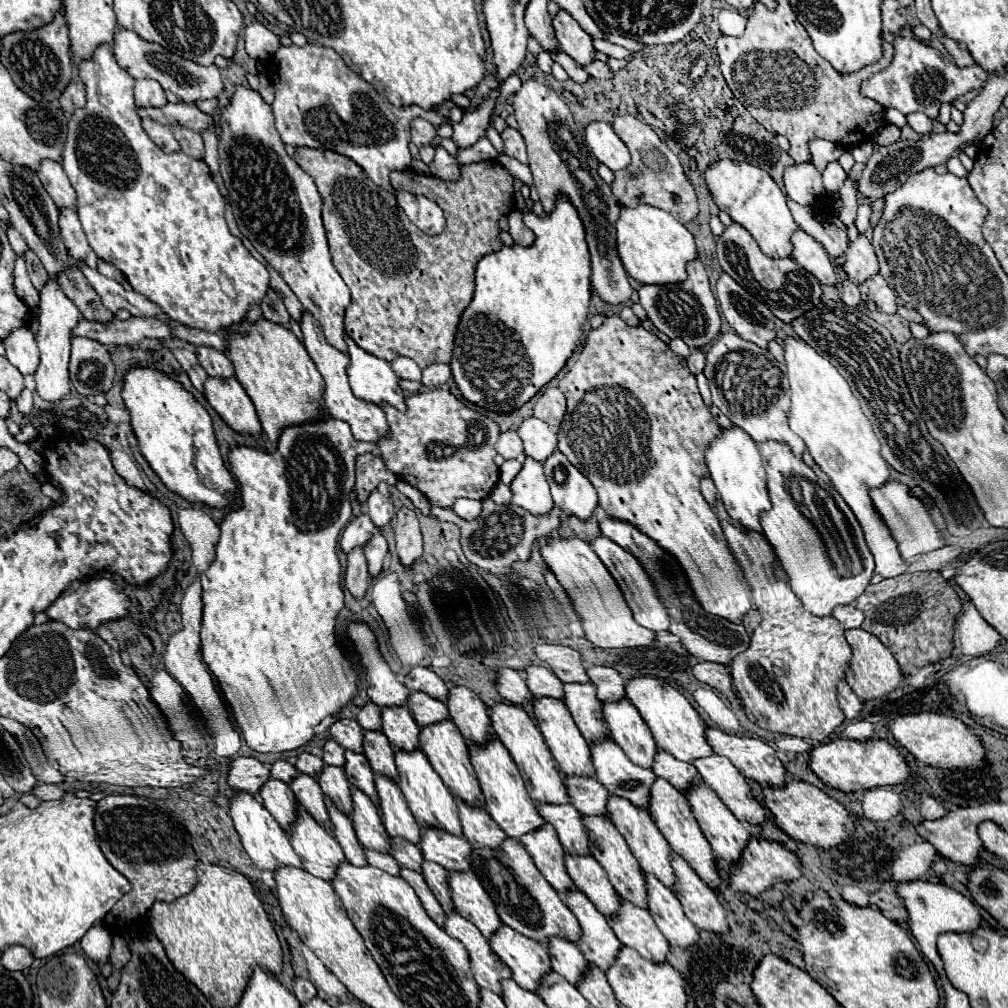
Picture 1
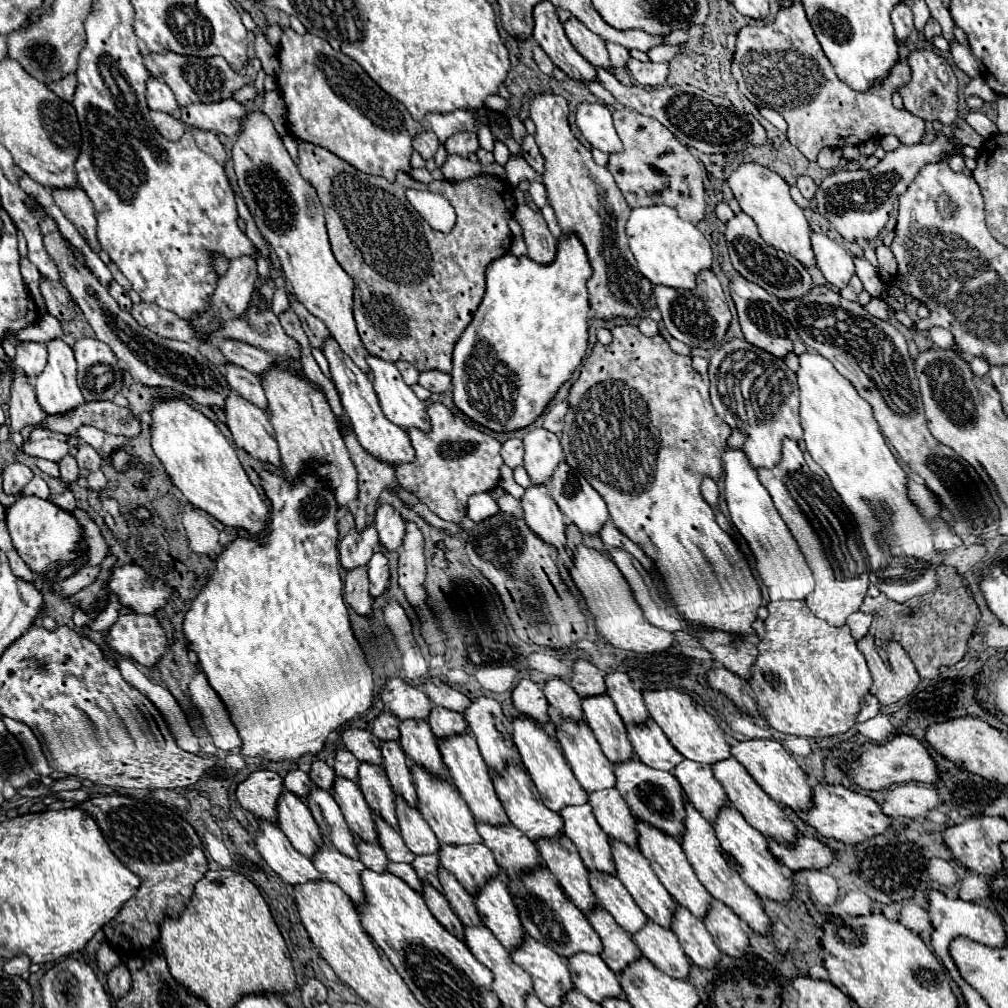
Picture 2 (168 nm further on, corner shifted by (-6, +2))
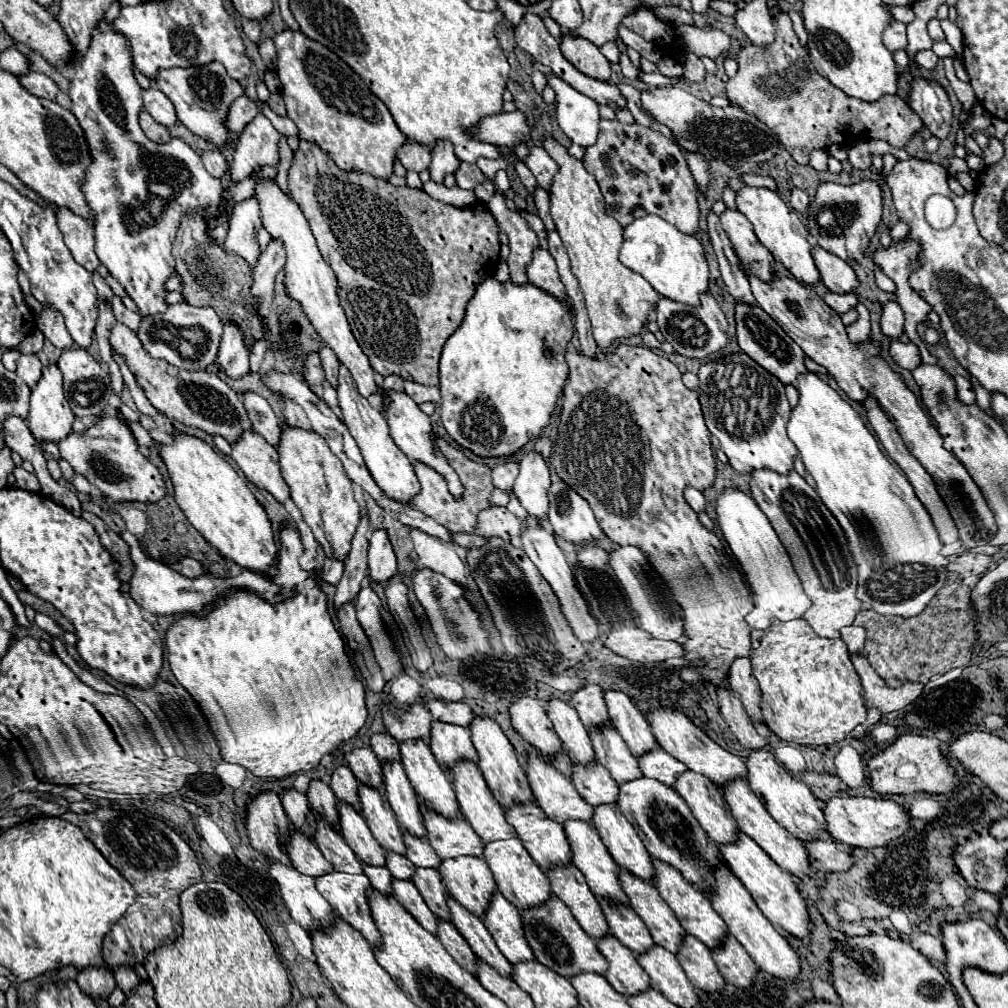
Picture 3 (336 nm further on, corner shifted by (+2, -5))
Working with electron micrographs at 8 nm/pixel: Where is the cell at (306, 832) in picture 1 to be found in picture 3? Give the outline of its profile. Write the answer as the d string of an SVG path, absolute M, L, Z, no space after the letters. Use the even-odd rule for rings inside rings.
M329 872L317 876L315 884L339 918L349 922L355 930L359 930L371 944L377 946L381 942L381 936L369 914L365 894L365 890L369 888L369 878L365 874Z

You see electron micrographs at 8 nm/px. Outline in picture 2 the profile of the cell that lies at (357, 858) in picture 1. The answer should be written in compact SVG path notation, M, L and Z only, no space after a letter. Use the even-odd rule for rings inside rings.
M359 841L357 843L357 849L359 849L359 855L361 855L361 863L375 871L375 873L385 873L387 871L387 863L389 859L385 857L385 851L377 845L377 843L365 843L365 841Z

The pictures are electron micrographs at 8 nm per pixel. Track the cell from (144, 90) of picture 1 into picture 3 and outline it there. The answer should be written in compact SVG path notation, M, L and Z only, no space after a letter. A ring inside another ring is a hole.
M151 86L149 90L143 90L143 108L153 116L155 122L163 126L171 126L177 120L171 100L159 88Z

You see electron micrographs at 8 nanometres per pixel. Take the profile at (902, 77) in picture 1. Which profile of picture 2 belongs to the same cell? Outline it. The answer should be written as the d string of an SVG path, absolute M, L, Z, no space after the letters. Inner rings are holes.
M913 51L907 59L911 67L911 81L899 89L903 97L903 105L909 113L925 119L925 121L941 121L943 125L951 125L957 119L957 77L949 63L935 55L933 51Z

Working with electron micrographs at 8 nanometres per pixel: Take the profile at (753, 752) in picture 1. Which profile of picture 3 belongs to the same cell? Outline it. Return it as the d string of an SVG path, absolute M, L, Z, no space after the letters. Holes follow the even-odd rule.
M753 750L745 758L745 766L747 766L747 780L751 790L759 796L759 800L765 804L767 812L775 818L777 824L787 828L793 836L801 838L803 842L817 840L821 834L825 834L825 818L819 800L799 778L789 774L769 750Z

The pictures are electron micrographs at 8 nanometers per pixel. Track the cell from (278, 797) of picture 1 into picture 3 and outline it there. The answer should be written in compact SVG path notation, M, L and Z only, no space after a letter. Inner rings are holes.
M289 828L289 842L287 842L287 852L291 858L291 864L307 876L321 876L321 872L333 872L333 864L329 864L317 844L299 832L297 828Z

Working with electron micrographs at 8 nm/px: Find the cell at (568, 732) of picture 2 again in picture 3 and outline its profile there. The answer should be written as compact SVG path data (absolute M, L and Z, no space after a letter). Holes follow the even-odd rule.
M597 762L593 764L573 764L573 778L575 790L581 794L585 802L591 806L597 804L611 804L619 796L619 786L611 778L609 770Z

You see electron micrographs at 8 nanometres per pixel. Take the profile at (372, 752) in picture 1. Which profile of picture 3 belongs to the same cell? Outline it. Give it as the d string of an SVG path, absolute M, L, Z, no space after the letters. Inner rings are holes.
M399 760L383 762L383 784L385 796L397 816L399 826L413 836L425 836L423 816L419 812L419 798L409 784Z

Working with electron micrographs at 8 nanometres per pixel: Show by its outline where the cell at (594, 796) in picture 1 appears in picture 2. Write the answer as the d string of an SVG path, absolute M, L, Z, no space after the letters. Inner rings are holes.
M617 789L589 793L589 805L593 807L597 823L611 839L637 849L639 833L635 829L635 815L627 807L621 793L617 793Z

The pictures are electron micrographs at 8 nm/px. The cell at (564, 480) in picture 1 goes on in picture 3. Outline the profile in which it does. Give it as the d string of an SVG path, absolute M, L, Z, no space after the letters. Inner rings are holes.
M555 470L549 488L549 522L557 536L573 544L587 544L605 536L587 500L569 488Z

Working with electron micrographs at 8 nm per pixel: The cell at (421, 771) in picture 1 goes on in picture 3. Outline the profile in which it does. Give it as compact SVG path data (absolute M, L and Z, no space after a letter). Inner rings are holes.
M421 804L421 814L427 830L425 838L429 840L429 844L433 846L433 850L441 860L463 856L463 854L469 854L469 856L483 854L481 838L473 832L473 828L463 816L447 818L435 812L427 804Z

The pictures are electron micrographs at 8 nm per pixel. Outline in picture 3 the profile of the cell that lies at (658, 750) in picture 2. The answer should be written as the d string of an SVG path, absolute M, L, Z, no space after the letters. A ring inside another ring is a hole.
M661 746L645 752L643 756L637 758L637 762L639 762L643 776L655 778L667 786L673 786L675 780L687 770L687 766L683 762L669 756Z

